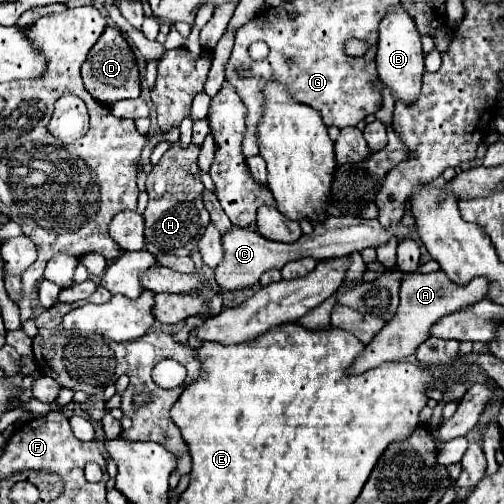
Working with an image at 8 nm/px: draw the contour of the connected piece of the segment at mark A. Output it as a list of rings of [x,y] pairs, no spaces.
[[[444,271],[438,273],[428,273],[428,275],[418,275],[418,273],[410,273],[400,287],[400,305],[396,315],[386,321],[386,325],[378,331],[378,335],[374,335],[374,339],[364,347],[362,355],[358,355],[358,359],[348,367],[346,373],[354,375],[354,373],[364,373],[368,369],[378,367],[380,363],[388,363],[388,361],[402,361],[408,355],[412,355],[420,343],[424,343],[424,339],[428,339],[432,325],[454,311],[460,311],[466,305],[478,303],[484,293],[488,291],[488,281],[482,277],[472,279],[466,287],[458,287],[456,283],[452,283]]]

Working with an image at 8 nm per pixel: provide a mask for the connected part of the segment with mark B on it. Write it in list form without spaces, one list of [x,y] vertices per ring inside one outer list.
[[[396,7],[380,23],[376,65],[378,65],[378,77],[390,89],[394,101],[412,103],[420,97],[422,75],[424,75],[424,53],[422,53],[420,35],[412,25],[412,17],[408,17],[404,7]]]

